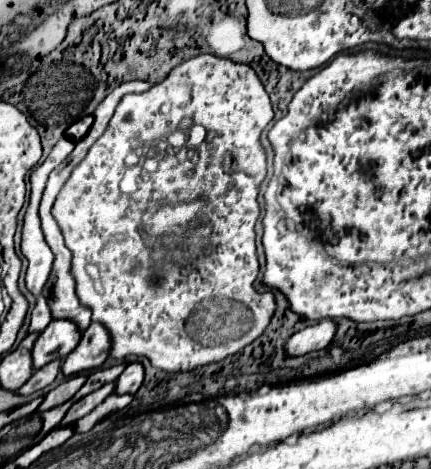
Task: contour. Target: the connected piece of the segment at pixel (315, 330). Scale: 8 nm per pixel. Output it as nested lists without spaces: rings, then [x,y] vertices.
[[[321,320],[309,328],[295,332],[287,340],[285,350],[289,356],[303,356],[311,350],[323,350],[331,344],[331,340],[335,338],[335,332],[337,332],[337,324],[333,320]]]

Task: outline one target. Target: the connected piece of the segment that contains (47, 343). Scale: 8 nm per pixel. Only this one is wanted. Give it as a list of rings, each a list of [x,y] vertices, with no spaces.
[[[53,320],[35,340],[33,346],[33,370],[43,368],[53,360],[65,358],[77,346],[81,338],[79,328],[69,320]]]

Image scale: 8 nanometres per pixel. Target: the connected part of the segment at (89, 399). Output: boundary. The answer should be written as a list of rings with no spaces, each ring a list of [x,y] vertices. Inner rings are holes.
[[[115,382],[105,384],[105,386],[101,386],[99,390],[87,394],[87,396],[81,398],[79,402],[75,402],[75,404],[69,408],[69,412],[65,414],[65,418],[61,420],[61,426],[71,426],[71,424],[75,424],[79,418],[87,416],[95,406],[99,406],[99,404],[113,392],[113,388],[115,388]]]

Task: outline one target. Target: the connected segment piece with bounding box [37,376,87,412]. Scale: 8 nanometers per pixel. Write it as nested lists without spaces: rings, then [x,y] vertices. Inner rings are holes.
[[[75,376],[75,378],[65,380],[65,382],[59,384],[57,388],[53,388],[49,394],[45,394],[45,398],[43,398],[41,406],[37,408],[37,412],[45,412],[45,410],[51,410],[51,408],[55,408],[55,406],[67,402],[67,400],[83,386],[85,380],[87,380],[87,376]]]

